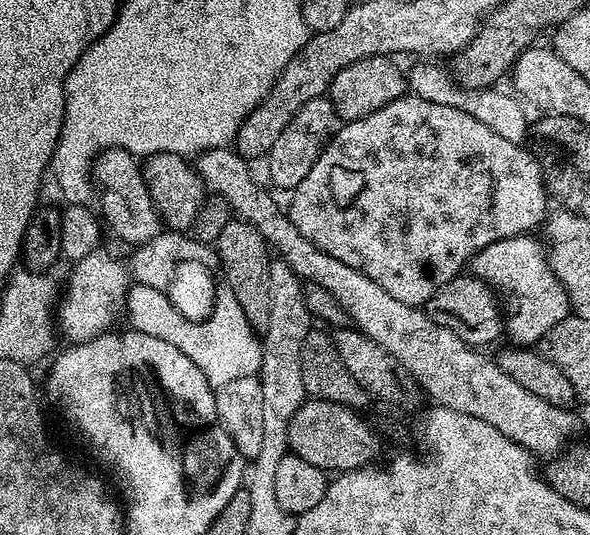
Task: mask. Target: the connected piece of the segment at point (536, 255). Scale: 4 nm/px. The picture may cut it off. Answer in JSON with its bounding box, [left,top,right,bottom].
[471,232,571,348]

